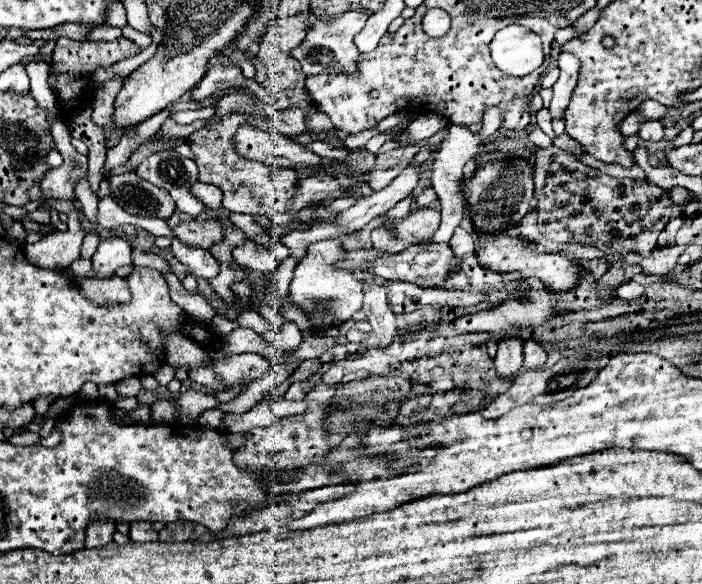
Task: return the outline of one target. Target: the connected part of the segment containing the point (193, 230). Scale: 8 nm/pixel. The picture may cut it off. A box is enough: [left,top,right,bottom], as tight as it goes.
[173,220,223,250]

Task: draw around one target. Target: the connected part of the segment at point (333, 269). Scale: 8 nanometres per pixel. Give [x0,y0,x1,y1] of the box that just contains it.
[289,240,363,324]

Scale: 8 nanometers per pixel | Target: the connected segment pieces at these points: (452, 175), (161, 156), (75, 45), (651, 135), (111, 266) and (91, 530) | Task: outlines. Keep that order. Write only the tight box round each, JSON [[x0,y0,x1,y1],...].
[[429,108,503,242],[135,150,203,218],[49,38,141,122],[639,120,663,140],[91,236,131,278],[85,520,115,548]]

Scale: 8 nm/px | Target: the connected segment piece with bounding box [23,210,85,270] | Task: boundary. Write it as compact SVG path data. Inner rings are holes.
M75 210L69 214L67 226L67 232L53 232L35 244L25 244L23 250L29 262L43 270L65 270L73 260L77 260L85 232Z

